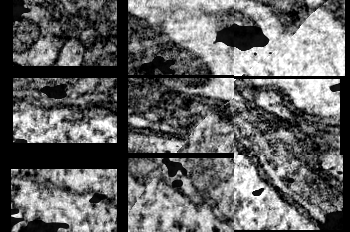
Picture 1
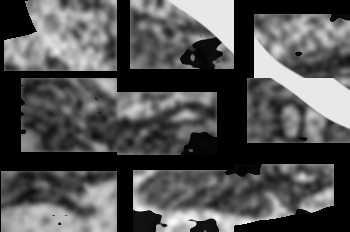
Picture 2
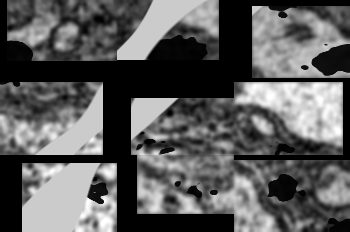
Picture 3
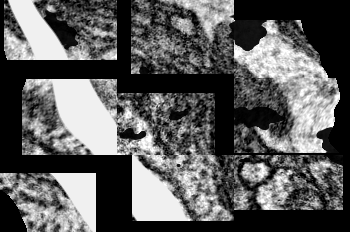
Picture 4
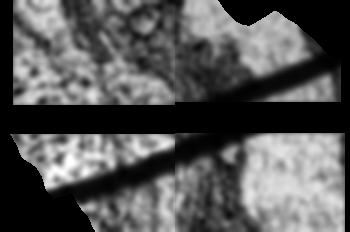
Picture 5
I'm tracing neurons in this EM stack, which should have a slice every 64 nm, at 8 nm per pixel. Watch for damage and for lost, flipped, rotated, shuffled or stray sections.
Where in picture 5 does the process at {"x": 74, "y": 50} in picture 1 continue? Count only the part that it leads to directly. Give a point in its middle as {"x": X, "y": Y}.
{"x": 142, "y": 24}

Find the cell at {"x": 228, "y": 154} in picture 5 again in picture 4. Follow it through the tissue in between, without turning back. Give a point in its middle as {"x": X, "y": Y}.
{"x": 184, "y": 24}

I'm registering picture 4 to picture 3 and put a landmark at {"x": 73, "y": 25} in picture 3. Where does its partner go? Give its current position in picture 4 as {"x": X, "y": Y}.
{"x": 267, "y": 163}

